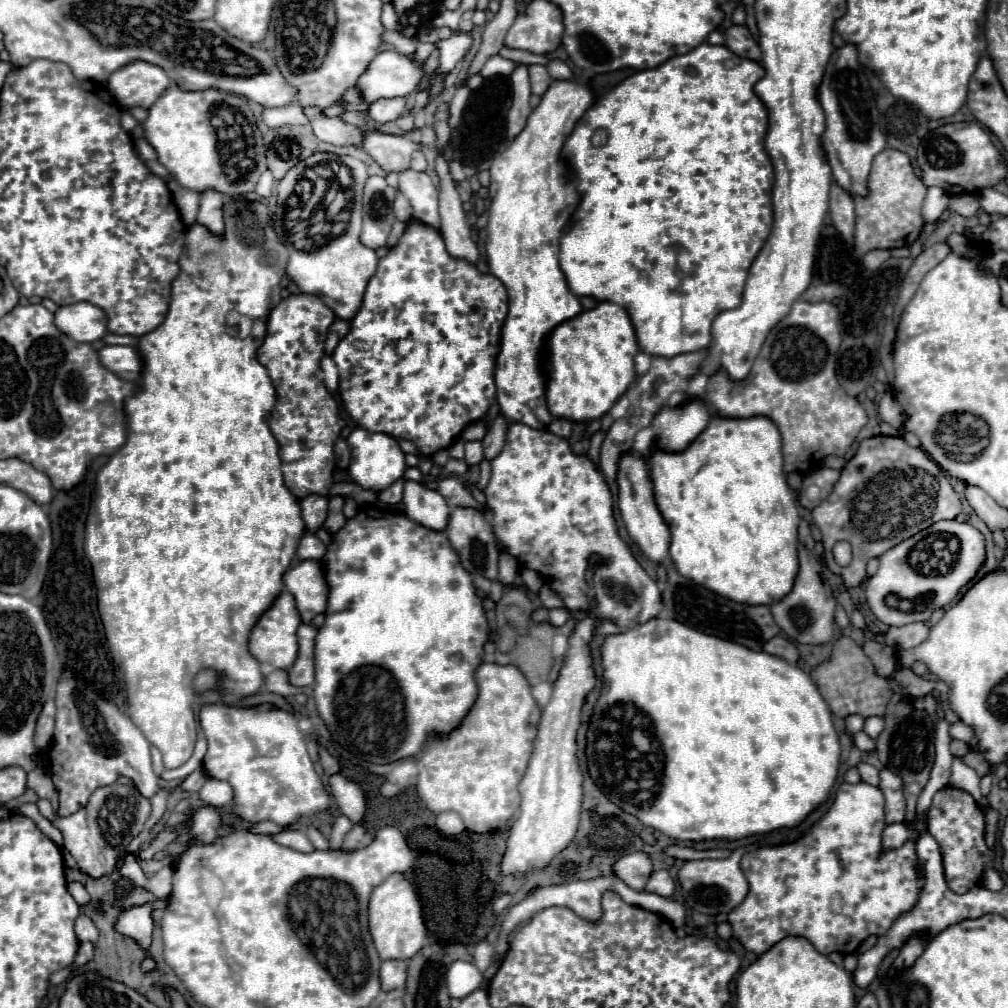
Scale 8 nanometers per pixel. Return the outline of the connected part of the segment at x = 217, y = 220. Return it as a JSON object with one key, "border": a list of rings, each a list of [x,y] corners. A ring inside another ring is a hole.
{"border":[[[206,189],[200,195],[200,211],[198,219],[204,227],[208,227],[212,233],[222,233],[224,231],[224,221],[222,221],[222,193],[214,189]]]}

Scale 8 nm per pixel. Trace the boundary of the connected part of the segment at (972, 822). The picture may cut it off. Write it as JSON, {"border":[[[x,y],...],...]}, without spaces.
{"border":[[[954,787],[936,791],[928,813],[928,831],[940,845],[948,887],[954,893],[966,893],[968,889],[976,887],[990,855],[990,849],[984,843],[984,813],[978,803],[970,795],[960,793],[960,789]]]}

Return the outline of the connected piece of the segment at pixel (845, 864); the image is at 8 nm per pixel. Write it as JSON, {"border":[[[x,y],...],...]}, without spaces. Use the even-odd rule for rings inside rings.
{"border":[[[862,781],[856,785],[842,783],[828,811],[798,841],[776,847],[760,847],[752,853],[746,853],[740,861],[740,867],[748,879],[750,891],[748,897],[728,913],[734,939],[738,939],[746,951],[760,955],[786,935],[802,935],[824,955],[834,951],[848,955],[856,953],[866,937],[886,935],[892,923],[904,913],[912,911],[916,905],[924,887],[924,869],[918,861],[914,839],[908,839],[900,849],[896,849],[896,855],[880,855],[880,837],[884,827],[882,791]],[[834,895],[840,895],[844,901],[840,913],[836,913],[830,905]]]}

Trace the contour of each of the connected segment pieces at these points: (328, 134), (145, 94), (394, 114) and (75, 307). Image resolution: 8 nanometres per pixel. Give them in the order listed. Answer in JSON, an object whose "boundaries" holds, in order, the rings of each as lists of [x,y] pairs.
{"boundaries":[[[[306,107],[306,115],[312,119],[312,131],[320,141],[334,145],[354,145],[360,147],[360,129],[344,123],[340,117],[326,119],[320,115],[320,109]]],[[[130,61],[108,77],[108,89],[126,107],[148,109],[170,85],[168,73],[148,61]]],[[[394,97],[394,99],[378,99],[368,107],[368,115],[374,121],[386,123],[396,121],[406,109],[406,97]]],[[[92,303],[62,305],[54,313],[54,325],[80,343],[92,343],[106,335],[106,315]]]]}

